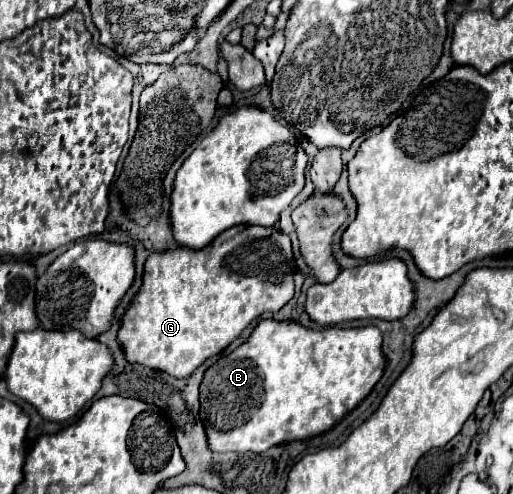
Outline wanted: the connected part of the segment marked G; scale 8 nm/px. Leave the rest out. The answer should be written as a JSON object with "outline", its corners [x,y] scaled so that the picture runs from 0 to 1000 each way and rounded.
{"outline":[[[454,457],[392,506],[341,502],[290,514],[283,526],[279,575],[244,628],[228,680],[248,733],[306,745],[341,765],[365,765],[388,737],[442,704],[481,656],[517,632],[548,628],[571,603],[575,530],[563,478],[536,462],[501,457],[501,482],[474,486],[474,466],[481,466],[481,457]]]}

